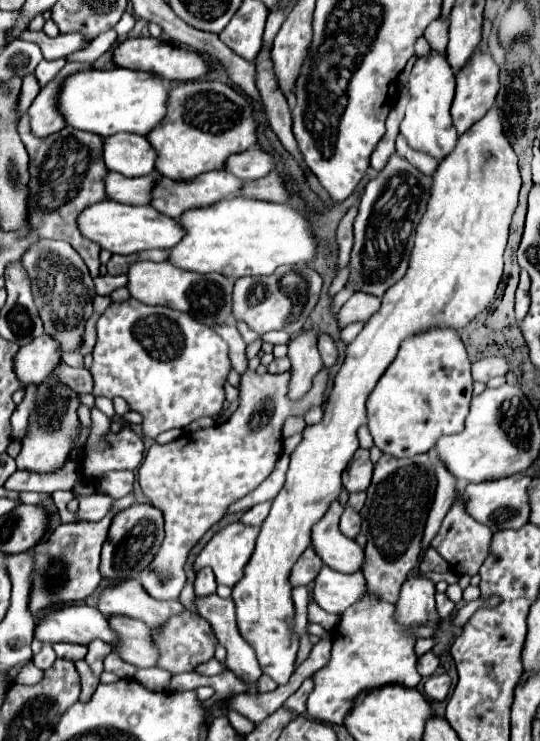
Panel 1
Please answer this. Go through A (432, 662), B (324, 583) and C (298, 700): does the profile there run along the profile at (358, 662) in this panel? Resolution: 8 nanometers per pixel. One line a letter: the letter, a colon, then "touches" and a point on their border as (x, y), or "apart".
A: touches (416, 668)
B: touches (354, 603)
C: touches (309, 694)

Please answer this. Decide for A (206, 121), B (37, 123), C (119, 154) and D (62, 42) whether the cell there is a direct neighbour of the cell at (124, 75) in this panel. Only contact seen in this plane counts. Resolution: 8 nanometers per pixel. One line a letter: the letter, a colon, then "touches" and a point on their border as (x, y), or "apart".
A: touches (166, 111)
B: touches (61, 86)
C: touches (126, 132)
D: apart

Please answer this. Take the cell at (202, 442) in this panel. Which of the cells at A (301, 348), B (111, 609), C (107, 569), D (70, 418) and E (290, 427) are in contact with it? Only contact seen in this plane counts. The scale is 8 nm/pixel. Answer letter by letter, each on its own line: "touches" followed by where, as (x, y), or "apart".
A: touches (306, 393)
B: touches (151, 596)
C: touches (163, 538)
D: apart
E: touches (286, 420)

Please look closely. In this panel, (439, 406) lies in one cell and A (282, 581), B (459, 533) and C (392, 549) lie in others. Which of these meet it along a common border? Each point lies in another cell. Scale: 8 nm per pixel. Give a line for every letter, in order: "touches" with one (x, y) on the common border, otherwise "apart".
A: touches (395, 358)
B: apart
C: touches (406, 457)

